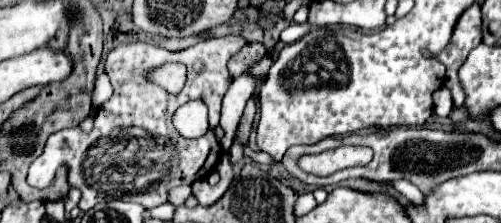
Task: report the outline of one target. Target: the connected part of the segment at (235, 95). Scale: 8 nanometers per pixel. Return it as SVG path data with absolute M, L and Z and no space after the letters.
M240 75L238 79L232 81L228 93L224 95L224 101L222 101L222 119L220 119L220 125L222 129L226 131L224 137L220 139L222 147L228 151L230 145L232 145L232 139L234 139L234 131L240 123L240 117L242 117L242 111L248 103L248 99L252 97L254 93L254 79L250 75Z

